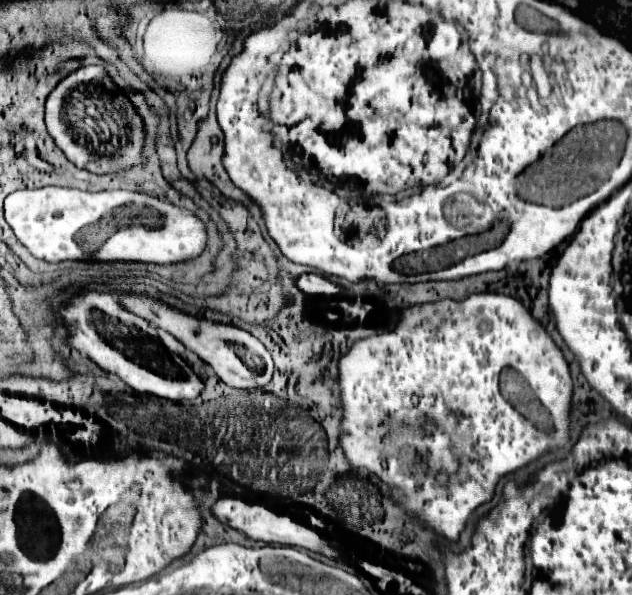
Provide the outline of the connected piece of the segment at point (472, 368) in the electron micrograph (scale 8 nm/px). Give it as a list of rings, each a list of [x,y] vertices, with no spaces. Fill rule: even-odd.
[[[486,291],[484,293],[474,293],[464,301],[442,299],[442,301],[436,301],[436,303],[424,303],[424,305],[408,307],[406,311],[402,311],[402,319],[400,319],[400,323],[396,325],[394,331],[356,341],[352,345],[352,349],[346,355],[340,357],[338,367],[340,367],[340,387],[342,387],[342,401],[344,401],[344,419],[341,421],[339,443],[349,462],[350,471],[357,472],[364,467],[368,467],[368,471],[373,473],[381,483],[392,485],[396,501],[400,505],[404,505],[408,511],[416,513],[426,525],[434,527],[436,533],[444,535],[450,541],[458,539],[458,535],[462,533],[462,529],[468,521],[468,515],[478,505],[492,499],[494,487],[496,487],[500,477],[528,465],[530,461],[540,457],[546,449],[568,441],[568,413],[570,413],[570,399],[572,399],[570,367],[568,367],[562,351],[556,347],[552,337],[546,333],[546,329],[528,313],[528,309],[524,309],[524,305],[520,301],[516,301],[512,297],[506,297],[506,295]],[[506,369],[514,369],[516,373],[520,373],[526,379],[526,383],[530,385],[530,389],[534,389],[536,399],[544,405],[544,409],[548,409],[550,419],[544,419],[546,423],[540,425],[538,429],[536,429],[536,425],[532,425],[532,421],[528,421],[526,417],[520,417],[520,411],[500,395],[500,383],[498,381],[500,381],[500,375]]]

